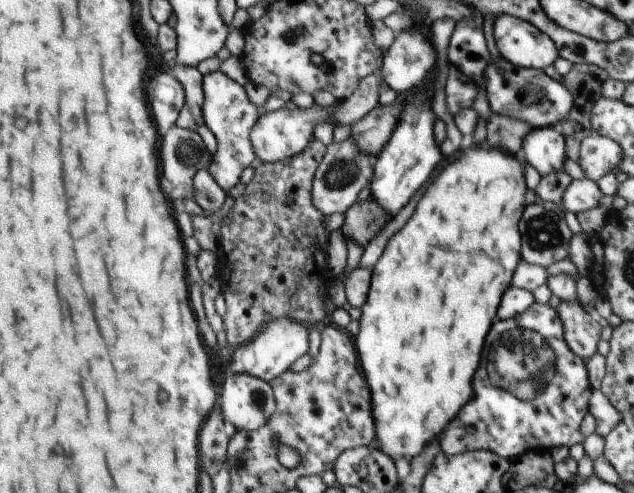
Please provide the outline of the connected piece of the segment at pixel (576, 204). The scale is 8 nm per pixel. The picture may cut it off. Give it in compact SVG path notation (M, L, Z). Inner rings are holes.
M573 179L566 186L561 196L561 206L566 211L577 214L584 210L591 210L597 206L599 198L603 196L600 193L599 186L593 181L587 179Z

